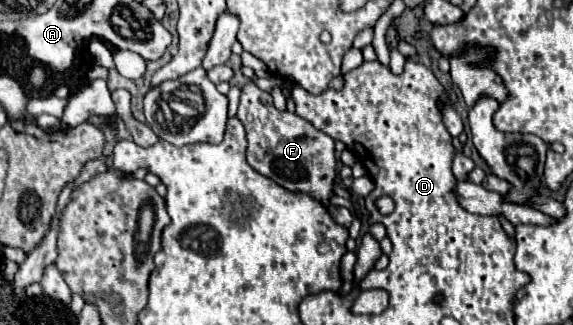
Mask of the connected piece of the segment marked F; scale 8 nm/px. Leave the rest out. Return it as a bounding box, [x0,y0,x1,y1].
[238,80,336,206]

